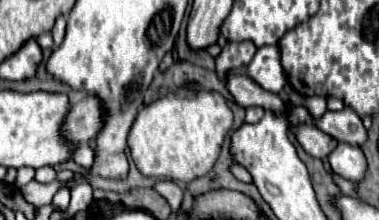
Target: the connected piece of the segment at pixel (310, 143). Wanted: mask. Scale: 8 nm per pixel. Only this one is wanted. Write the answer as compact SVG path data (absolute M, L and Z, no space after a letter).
M304 124L304 126L296 126L294 128L296 140L298 144L306 150L306 154L314 156L314 158L326 158L338 144L338 140L334 140L332 136L324 134L318 126L314 124Z

